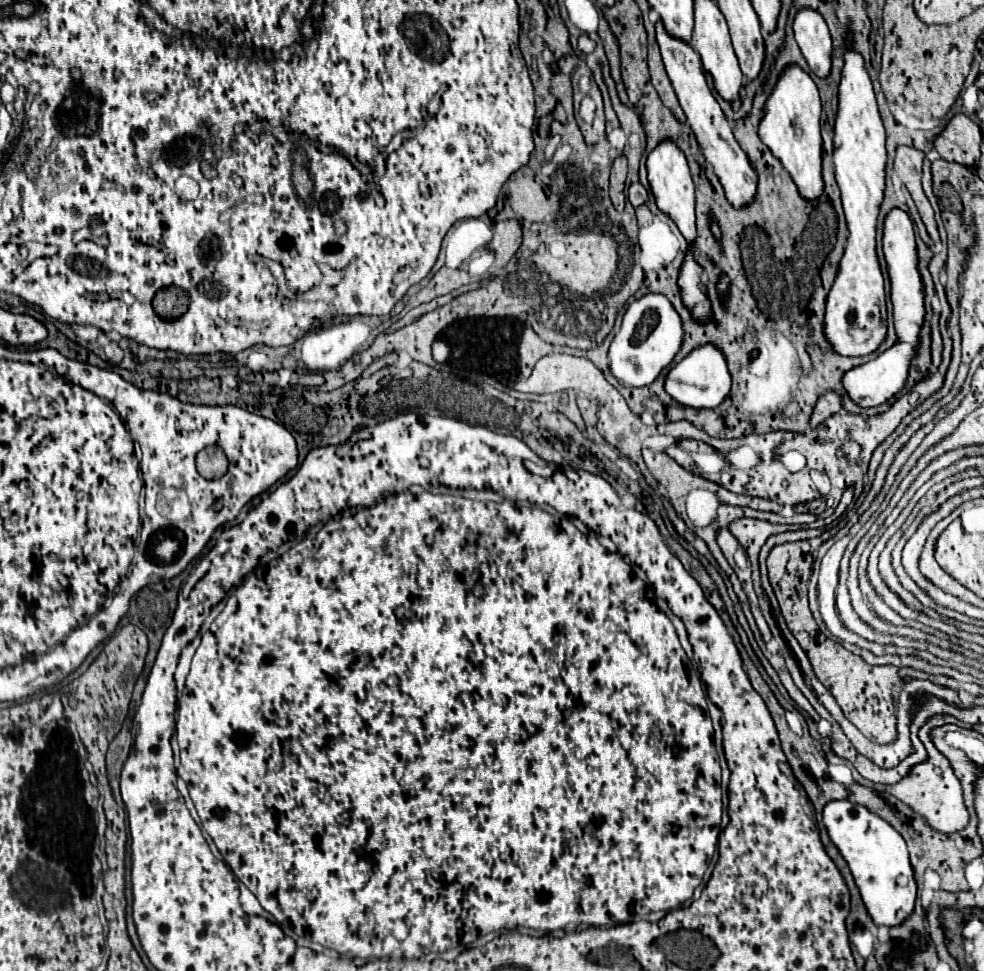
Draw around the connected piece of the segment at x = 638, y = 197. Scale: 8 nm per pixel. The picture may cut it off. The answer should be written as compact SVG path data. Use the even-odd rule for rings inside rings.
M641 182L631 184L631 186L629 186L629 202L637 208L637 206L645 204L645 200L647 200L647 190L643 188L643 184L641 184Z

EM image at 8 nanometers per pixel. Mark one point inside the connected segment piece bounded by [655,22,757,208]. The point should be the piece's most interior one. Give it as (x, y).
(732, 167)

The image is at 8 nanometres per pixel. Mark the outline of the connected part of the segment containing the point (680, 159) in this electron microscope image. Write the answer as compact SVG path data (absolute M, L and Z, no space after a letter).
M661 142L647 158L647 172L649 172L649 184L651 192L655 196L657 208L667 214L679 228L679 232L685 236L689 244L695 244L697 228L695 228L695 184L691 180L691 172L685 160L685 154L671 142Z

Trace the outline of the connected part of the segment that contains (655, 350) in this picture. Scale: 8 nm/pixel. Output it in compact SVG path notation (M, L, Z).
M647 294L629 304L619 334L613 338L609 348L609 370L611 374L629 386L641 388L651 384L659 372L671 364L681 348L683 328L681 318L673 310L671 302L663 294Z

